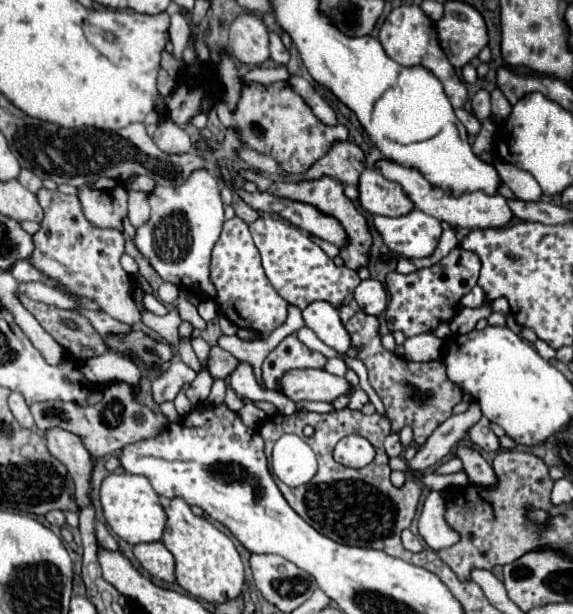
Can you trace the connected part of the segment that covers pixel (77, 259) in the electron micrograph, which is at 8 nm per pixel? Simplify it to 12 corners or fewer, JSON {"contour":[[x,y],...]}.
{"contour":[[42,187],[30,263],[110,317],[138,323],[122,233]]}

